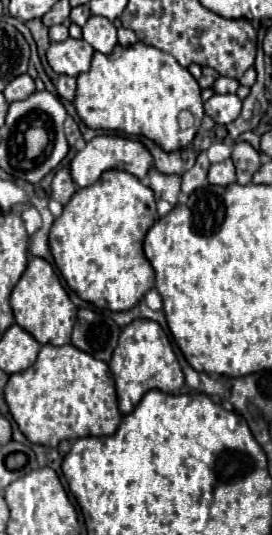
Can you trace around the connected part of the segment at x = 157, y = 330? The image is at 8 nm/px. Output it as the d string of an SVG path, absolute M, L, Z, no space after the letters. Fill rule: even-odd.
M135 319L127 327L123 327L119 335L119 345L113 351L109 367L115 379L115 387L117 387L119 411L123 415L131 413L149 389L159 389L165 393L179 393L179 389L185 383L183 371L173 353L167 333L161 329L157 321L151 321L151 319Z

